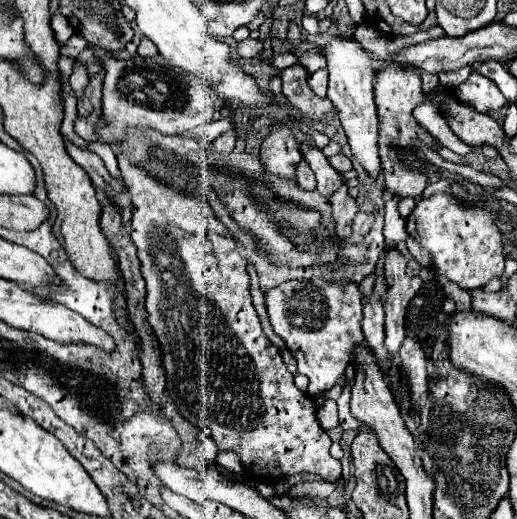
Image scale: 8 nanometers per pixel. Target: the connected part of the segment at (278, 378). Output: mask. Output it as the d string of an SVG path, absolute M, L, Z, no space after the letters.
M117 155L117 161L119 161L119 169L121 169L121 177L125 181L125 187L129 191L129 197L131 197L131 209L133 209L133 217L131 217L131 239L137 247L137 257L141 261L141 273L143 273L143 279L147 283L147 299L145 299L145 307L147 307L147 321L149 325L153 327L157 339L159 339L159 345L161 345L161 361L163 361L163 367L165 367L165 377L167 377L167 391L169 391L169 397L175 401L179 413L193 425L197 427L207 427L211 433L213 433L213 439L217 443L217 449L219 451L225 451L225 449L231 449L235 451L243 465L249 469L249 471L257 471L257 469L265 469L267 473L271 471L277 471L277 475L297 475L297 473L317 473L321 475L325 481L329 483L335 483L339 477L341 477L341 463L337 459L331 457L329 453L329 447L331 447L331 439L329 435L321 429L319 421L317 421L317 415L315 415L315 401L301 393L295 383L293 383L293 375L287 371L283 359L281 359L281 351L267 339L267 335L261 331L261 323L259 323L259 317L257 317L257 311L251 303L251 293L249 293L249 275L247 275L247 261L241 257L239 253L239 247L237 243L227 235L227 229L223 227L223 223L215 217L213 209L201 201L199 197L195 195L183 195L183 193L177 193L173 191L171 187L155 181L153 177L149 177L145 171L141 171L139 167L131 165L125 155Z

